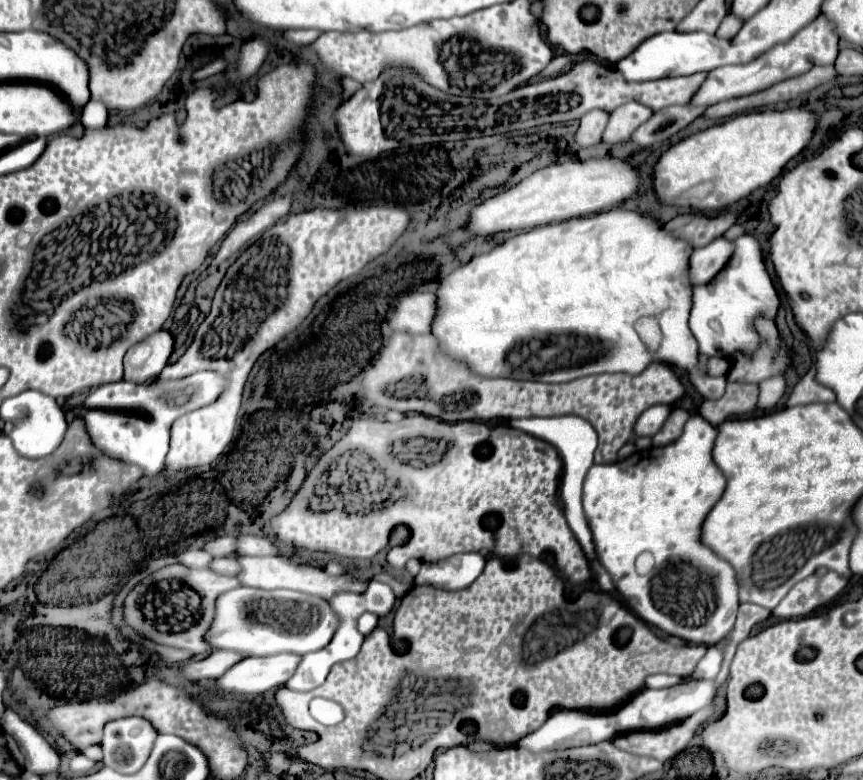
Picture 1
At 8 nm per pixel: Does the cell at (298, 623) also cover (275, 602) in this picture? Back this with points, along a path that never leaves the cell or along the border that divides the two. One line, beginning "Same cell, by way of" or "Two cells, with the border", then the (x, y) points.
Same cell, by way of (289, 614)

